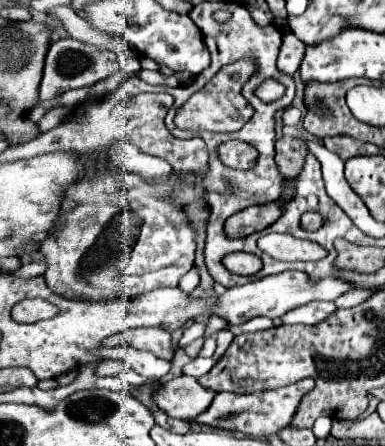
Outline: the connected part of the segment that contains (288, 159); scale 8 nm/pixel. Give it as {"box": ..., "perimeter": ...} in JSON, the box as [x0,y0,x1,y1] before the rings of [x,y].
{"box":[275,136,309,178],"perimeter":[[[283,136],[283,138],[275,140],[275,152],[277,152],[275,162],[277,162],[281,174],[287,178],[295,178],[295,174],[299,174],[303,162],[305,162],[305,156],[309,150],[303,140]]]}

